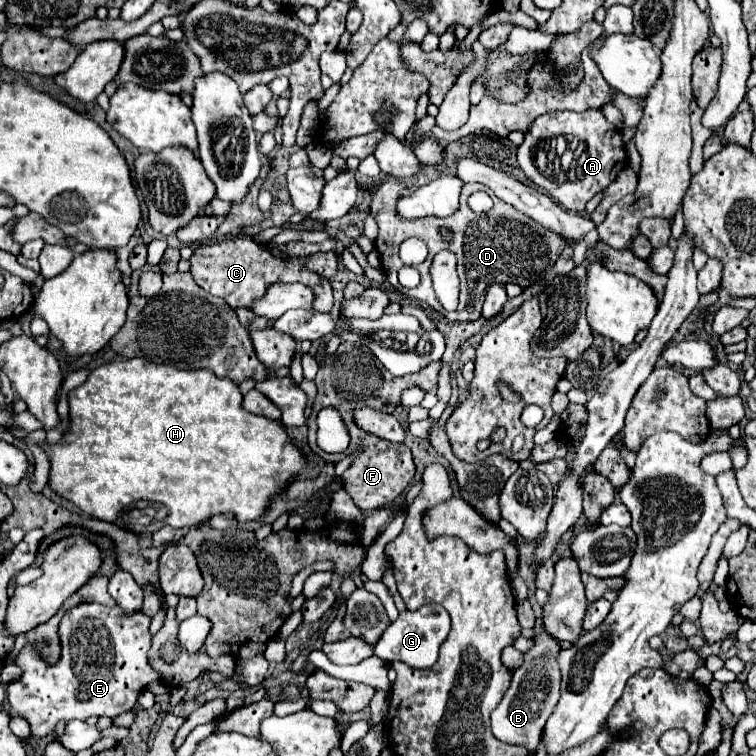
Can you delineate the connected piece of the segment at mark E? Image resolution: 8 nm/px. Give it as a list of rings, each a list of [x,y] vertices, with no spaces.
[[[78,604],[68,610],[60,622],[60,638],[62,638],[62,658],[56,666],[50,666],[34,654],[30,646],[16,656],[16,666],[22,670],[22,676],[6,686],[8,702],[12,712],[22,716],[32,730],[32,738],[40,740],[52,736],[58,722],[72,722],[72,720],[88,720],[90,716],[118,716],[134,708],[138,694],[150,684],[158,680],[158,674],[148,664],[146,652],[150,650],[152,634],[148,630],[150,618],[142,612],[134,614],[134,618],[122,618],[118,608],[108,608],[102,604]]]

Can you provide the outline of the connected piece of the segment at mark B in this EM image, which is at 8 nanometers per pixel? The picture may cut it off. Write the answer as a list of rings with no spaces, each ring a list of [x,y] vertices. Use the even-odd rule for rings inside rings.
[[[544,626],[534,630],[532,642],[534,646],[528,652],[524,652],[524,664],[514,670],[510,688],[492,712],[494,736],[506,744],[524,746],[528,752],[536,752],[536,748],[540,746],[544,724],[560,700],[558,654],[562,650],[560,642],[554,636],[550,636]]]

